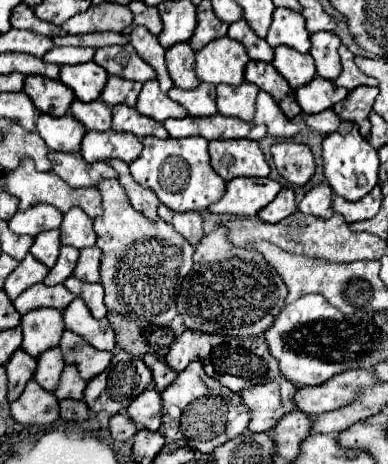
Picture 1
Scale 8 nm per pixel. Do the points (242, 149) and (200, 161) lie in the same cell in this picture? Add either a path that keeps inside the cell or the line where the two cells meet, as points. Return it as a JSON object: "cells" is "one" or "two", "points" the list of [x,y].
{"cells":"two","points":[[209,141],[208,152],[210,155],[212,168],[214,168],[214,170],[227,183]]}

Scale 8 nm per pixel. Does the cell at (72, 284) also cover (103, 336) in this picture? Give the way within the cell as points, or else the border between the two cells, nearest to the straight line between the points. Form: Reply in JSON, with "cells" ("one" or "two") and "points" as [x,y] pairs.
{"cells":"two","points":[[75,297],[84,300],[86,306],[88,306],[89,311],[92,313],[92,316],[94,316],[94,318],[101,320],[102,318],[106,317]]}

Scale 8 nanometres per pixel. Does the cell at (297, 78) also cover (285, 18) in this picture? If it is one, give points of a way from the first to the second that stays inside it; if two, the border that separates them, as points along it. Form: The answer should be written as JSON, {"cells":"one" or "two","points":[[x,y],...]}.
{"cells":"two","points":[[275,49],[277,47],[280,47],[281,45],[284,45],[289,46],[290,48],[294,48],[294,50],[297,50],[302,54],[309,53]]}

